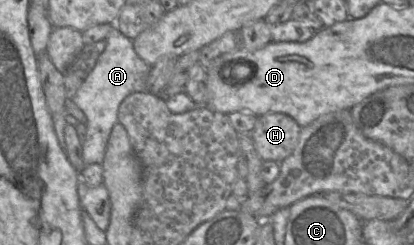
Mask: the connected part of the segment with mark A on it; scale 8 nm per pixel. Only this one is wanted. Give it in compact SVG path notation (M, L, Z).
M115 25L106 42L107 46L99 55L95 67L71 100L87 117L87 134L82 148L85 166L103 163L111 131L118 122L120 104L133 93L147 92L147 79L151 70L135 52L133 41L124 36Z

